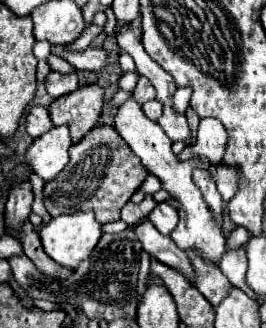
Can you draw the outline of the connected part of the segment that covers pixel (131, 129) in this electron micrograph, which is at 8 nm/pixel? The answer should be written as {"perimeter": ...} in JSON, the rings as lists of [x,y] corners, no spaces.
{"perimeter":[[[128,99],[116,115],[116,123],[114,123],[116,131],[120,133],[120,137],[130,145],[130,149],[140,157],[144,169],[158,177],[162,183],[162,189],[178,203],[178,227],[172,231],[172,239],[174,243],[188,251],[196,251],[204,261],[208,261],[210,265],[220,265],[220,259],[226,253],[226,237],[222,233],[222,225],[216,223],[216,219],[212,217],[212,211],[208,209],[206,201],[200,197],[200,189],[196,189],[196,185],[192,183],[192,169],[194,167],[210,167],[206,157],[194,157],[190,161],[179,161],[172,152],[172,141],[166,137],[166,133],[162,131],[162,127],[156,125],[156,121],[150,121],[142,107],[134,101]]]}

